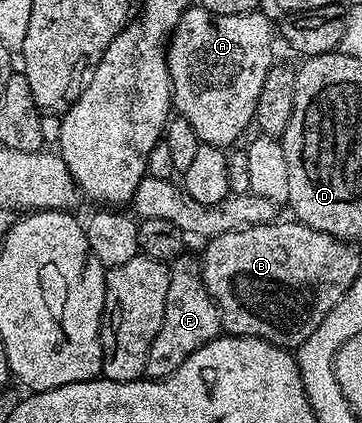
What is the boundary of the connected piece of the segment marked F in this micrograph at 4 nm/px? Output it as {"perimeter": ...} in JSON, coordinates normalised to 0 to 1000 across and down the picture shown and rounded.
{"perimeter":[[[497,603],[464,624],[470,664],[464,714],[453,714],[453,761],[442,790],[420,799],[420,827],[409,827],[403,858],[401,887],[420,898],[450,898],[486,884],[541,827],[561,823],[577,804],[594,804],[613,785],[613,747],[564,671],[550,608],[525,603]]]}

